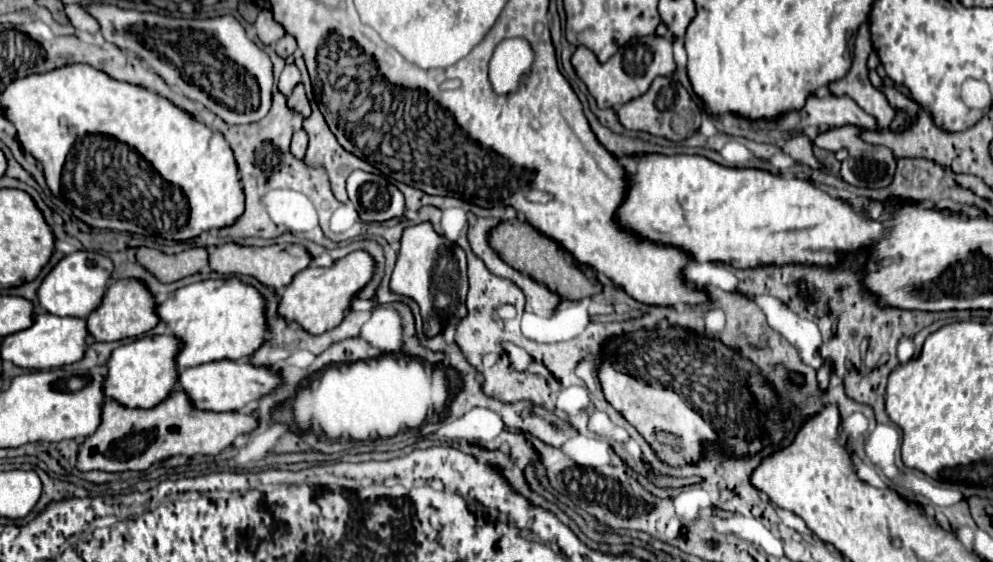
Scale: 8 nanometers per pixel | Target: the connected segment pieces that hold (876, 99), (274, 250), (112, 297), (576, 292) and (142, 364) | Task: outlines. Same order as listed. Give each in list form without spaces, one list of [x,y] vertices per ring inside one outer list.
[[[864,24],[860,26],[858,36],[856,36],[856,52],[854,52],[854,62],[852,62],[850,72],[844,78],[832,82],[828,88],[830,88],[830,94],[834,96],[852,98],[860,108],[864,108],[868,114],[876,118],[878,130],[884,130],[888,128],[888,124],[892,124],[896,110],[890,108],[884,94],[878,92],[868,80],[866,60],[870,52],[872,52],[870,30],[868,30],[868,24]]]
[[[228,242],[224,246],[212,246],[210,252],[210,268],[218,274],[240,274],[240,276],[254,276],[262,284],[276,288],[282,292],[298,272],[310,266],[312,254],[300,244],[274,244],[274,246],[240,246],[236,242]]]
[[[128,278],[118,280],[108,286],[108,292],[104,296],[104,302],[98,310],[94,310],[88,316],[88,330],[90,334],[100,342],[112,342],[112,340],[124,340],[124,338],[138,338],[152,328],[160,324],[160,318],[156,314],[156,296],[148,290],[148,286],[142,280]]]
[[[516,218],[512,222],[500,222],[496,226],[496,230],[492,230],[490,242],[492,242],[492,248],[504,258],[504,262],[512,264],[516,270],[530,274],[534,280],[544,282],[552,292],[556,292],[568,300],[590,298],[604,290],[604,284],[596,278],[594,270],[580,264],[556,240],[548,238],[546,234],[542,234],[540,230],[536,230],[532,224],[528,224],[522,218]]]
[[[174,334],[164,336],[144,336],[130,344],[116,348],[106,364],[108,378],[104,384],[104,394],[132,408],[154,408],[164,402],[174,386],[178,384],[178,354],[184,342]]]

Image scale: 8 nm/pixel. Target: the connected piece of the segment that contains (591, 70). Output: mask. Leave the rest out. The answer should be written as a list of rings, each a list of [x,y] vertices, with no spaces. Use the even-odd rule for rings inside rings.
[[[650,34],[648,38],[632,38],[622,46],[610,60],[600,62],[586,46],[578,46],[572,54],[572,66],[582,82],[588,86],[590,94],[596,98],[600,108],[622,106],[624,102],[644,94],[656,76],[672,76],[676,72],[676,62],[672,56],[672,40]]]

